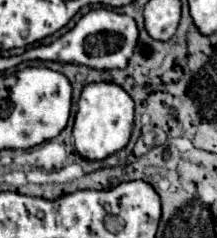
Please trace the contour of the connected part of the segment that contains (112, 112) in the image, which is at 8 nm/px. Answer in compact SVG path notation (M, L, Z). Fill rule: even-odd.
M94 82L84 86L80 100L78 100L78 114L74 120L74 148L80 158L86 160L104 160L114 152L122 150L132 134L134 122L134 102L118 84Z

